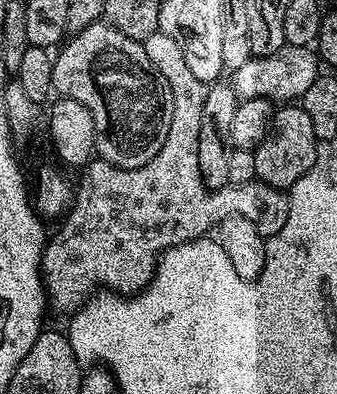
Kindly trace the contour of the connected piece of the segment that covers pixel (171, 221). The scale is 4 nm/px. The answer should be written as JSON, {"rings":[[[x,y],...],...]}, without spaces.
{"rings":[[[156,32],[149,35],[148,38],[141,42],[145,55],[149,55],[149,63],[153,63],[153,67],[157,67],[157,71],[165,79],[165,83],[169,83],[171,88],[171,98],[173,99],[173,119],[169,123],[169,135],[165,135],[165,143],[161,143],[161,151],[157,151],[157,155],[153,155],[153,159],[149,159],[149,163],[145,163],[141,167],[133,167],[132,169],[117,169],[113,163],[102,159],[92,159],[82,166],[79,177],[79,185],[74,186],[73,200],[71,208],[67,210],[62,218],[59,230],[55,234],[46,238],[43,246],[43,287],[47,290],[47,299],[52,310],[55,309],[64,315],[70,315],[83,306],[85,298],[92,292],[91,285],[99,285],[100,290],[110,291],[120,295],[134,295],[142,293],[147,288],[152,277],[155,275],[155,266],[157,258],[167,249],[177,247],[186,241],[196,241],[201,235],[207,235],[214,230],[215,226],[221,223],[221,219],[225,219],[229,215],[245,215],[245,219],[249,219],[249,223],[253,223],[253,227],[257,227],[257,231],[261,231],[264,238],[270,239],[277,235],[277,231],[281,231],[281,227],[285,227],[285,219],[289,219],[289,211],[291,210],[291,198],[286,192],[272,185],[266,185],[258,179],[250,179],[244,185],[235,185],[236,183],[228,183],[222,189],[208,190],[207,184],[199,180],[199,164],[197,163],[197,139],[190,132],[187,134],[187,125],[198,127],[201,123],[201,107],[205,107],[205,95],[207,94],[207,85],[201,79],[197,79],[197,75],[193,75],[189,63],[185,63],[185,51],[181,51],[181,47],[177,47],[177,43],[170,35]]]}

